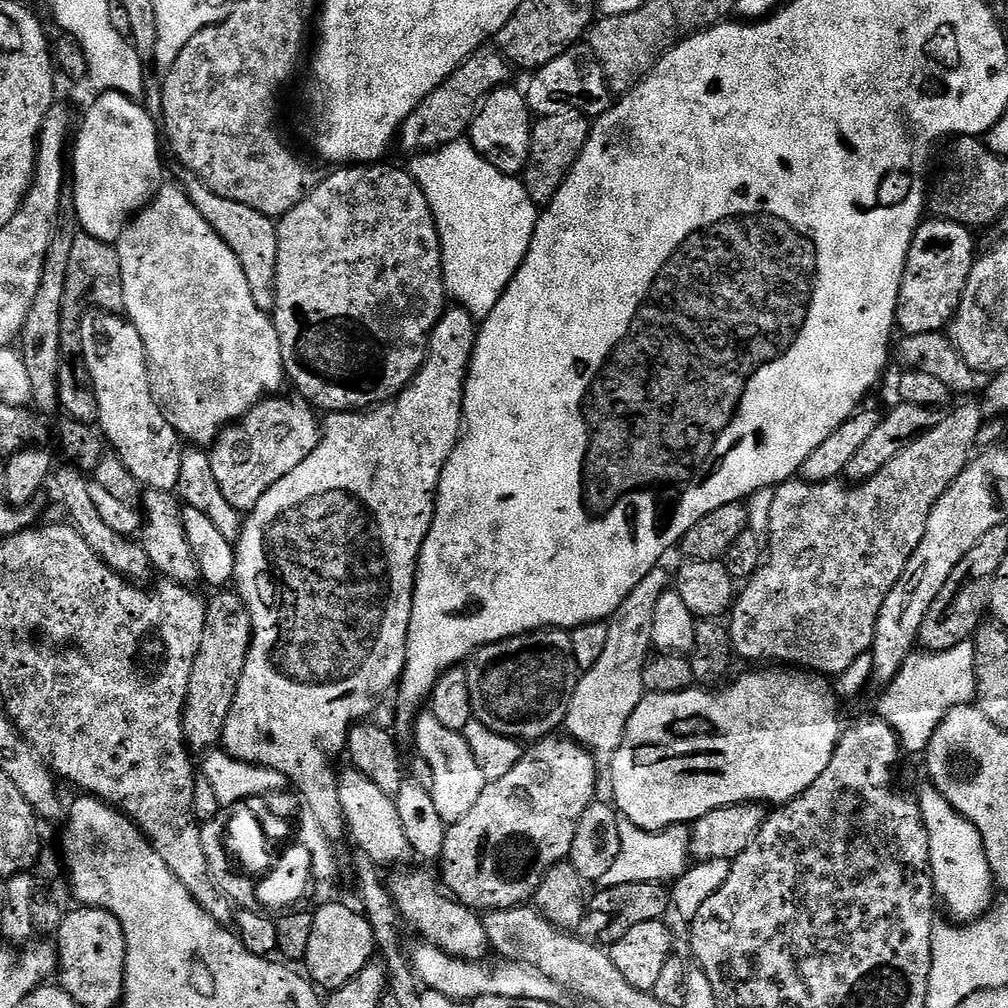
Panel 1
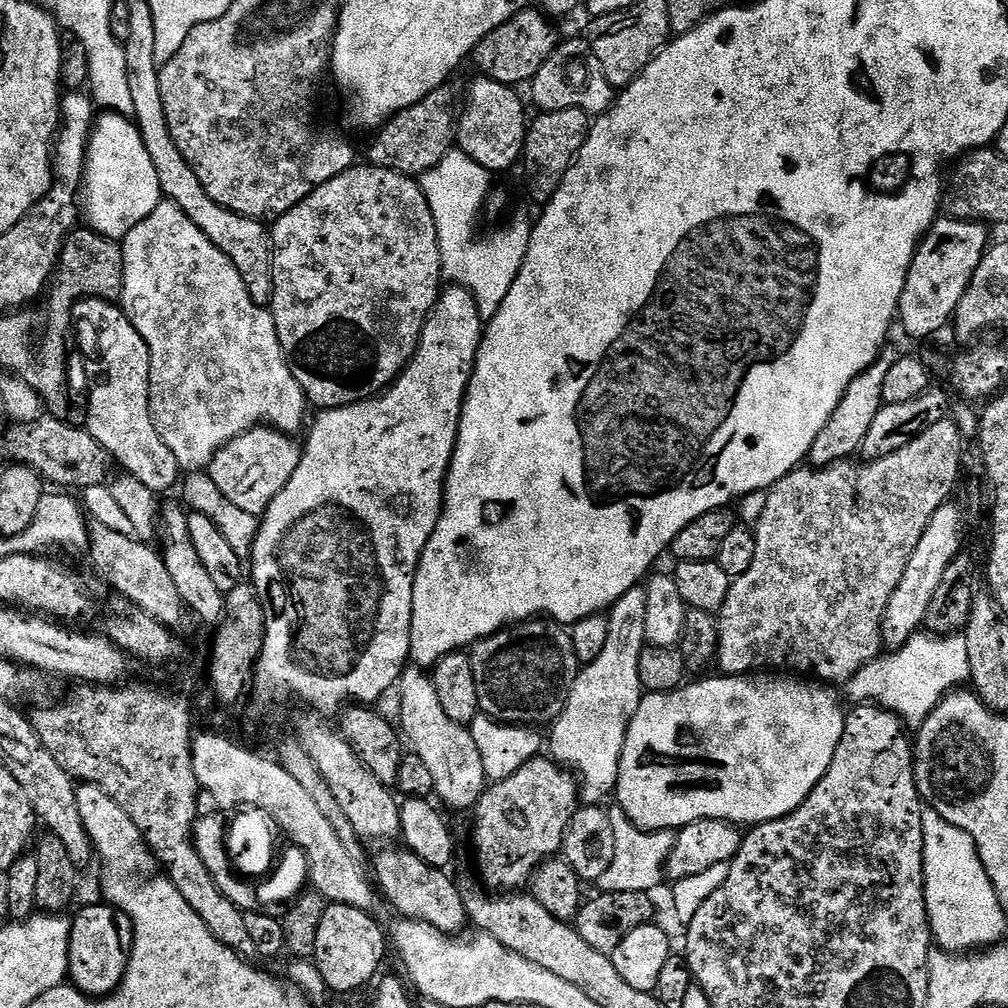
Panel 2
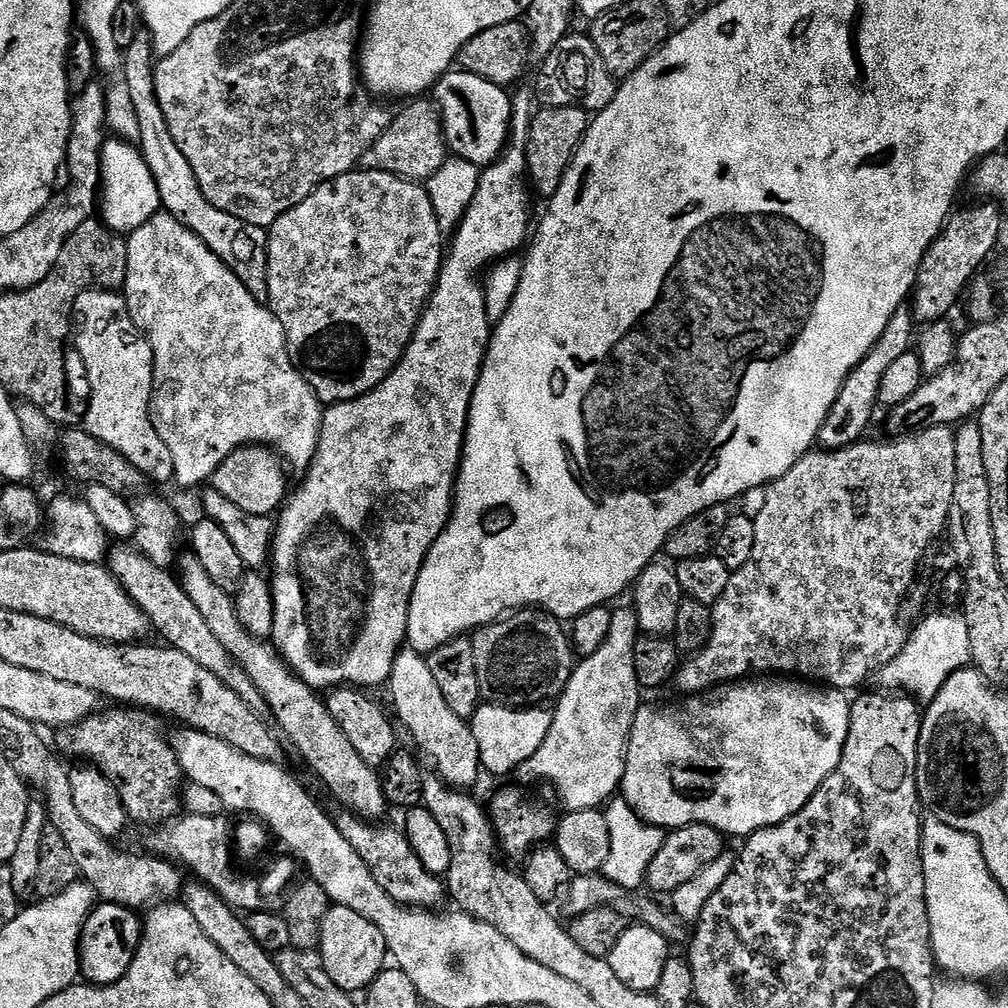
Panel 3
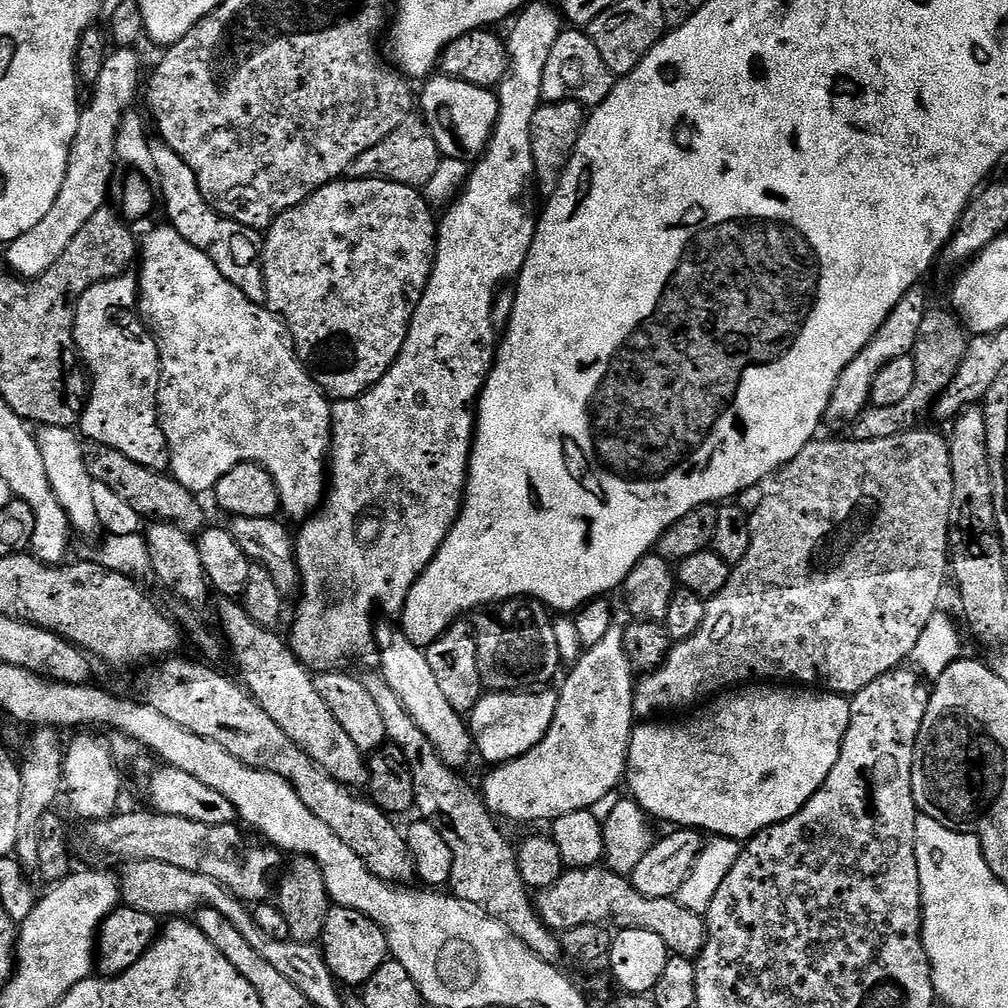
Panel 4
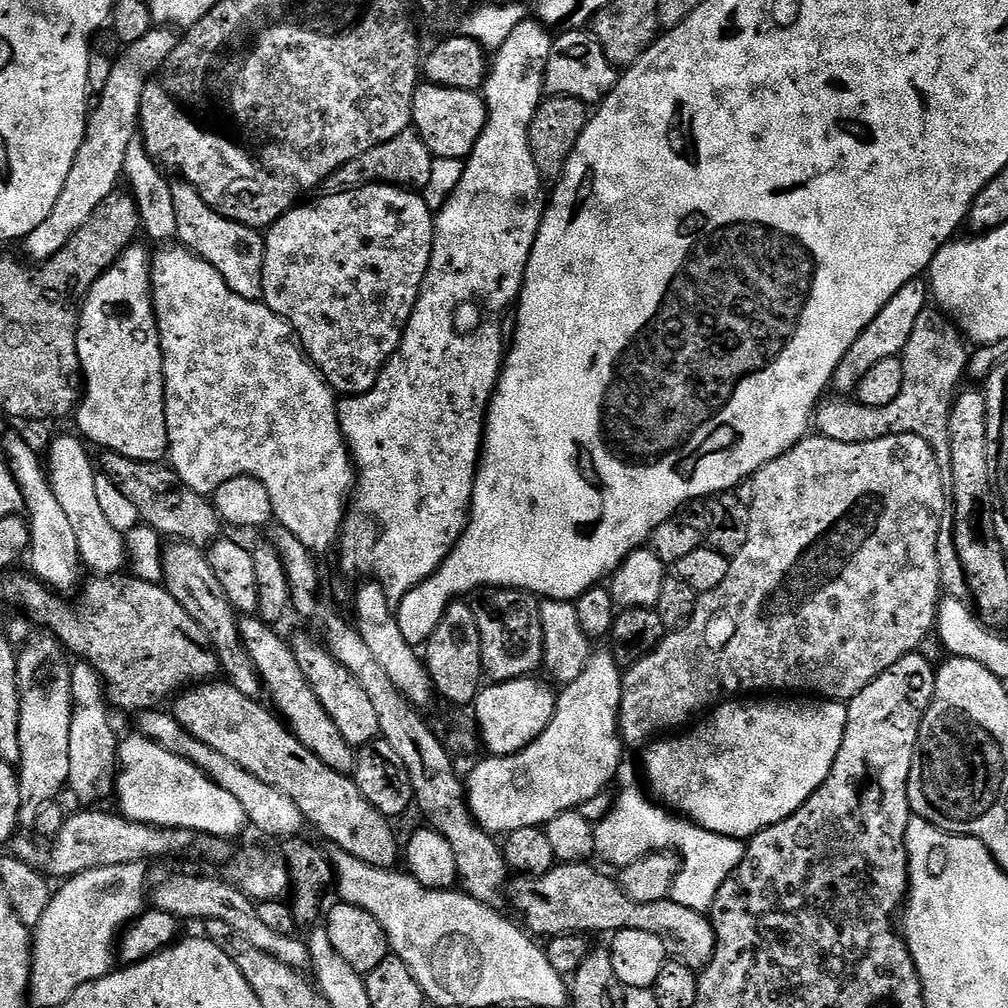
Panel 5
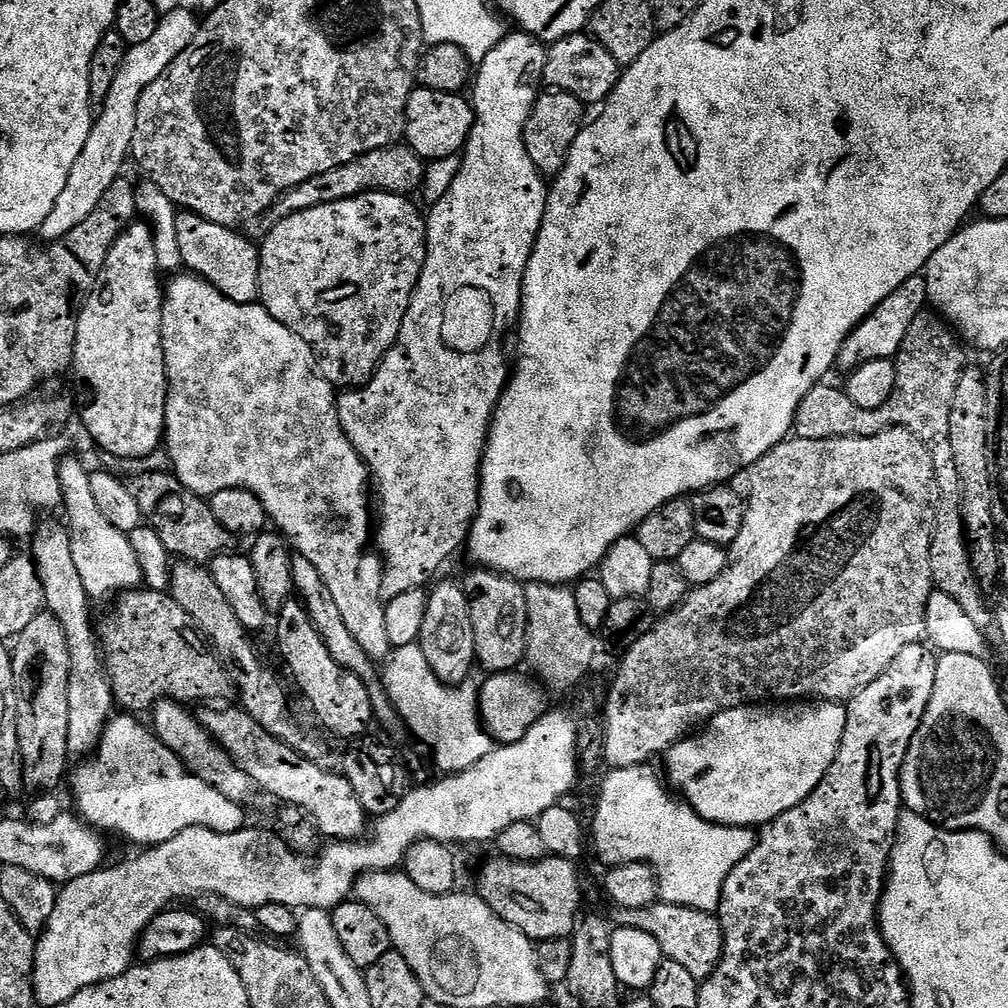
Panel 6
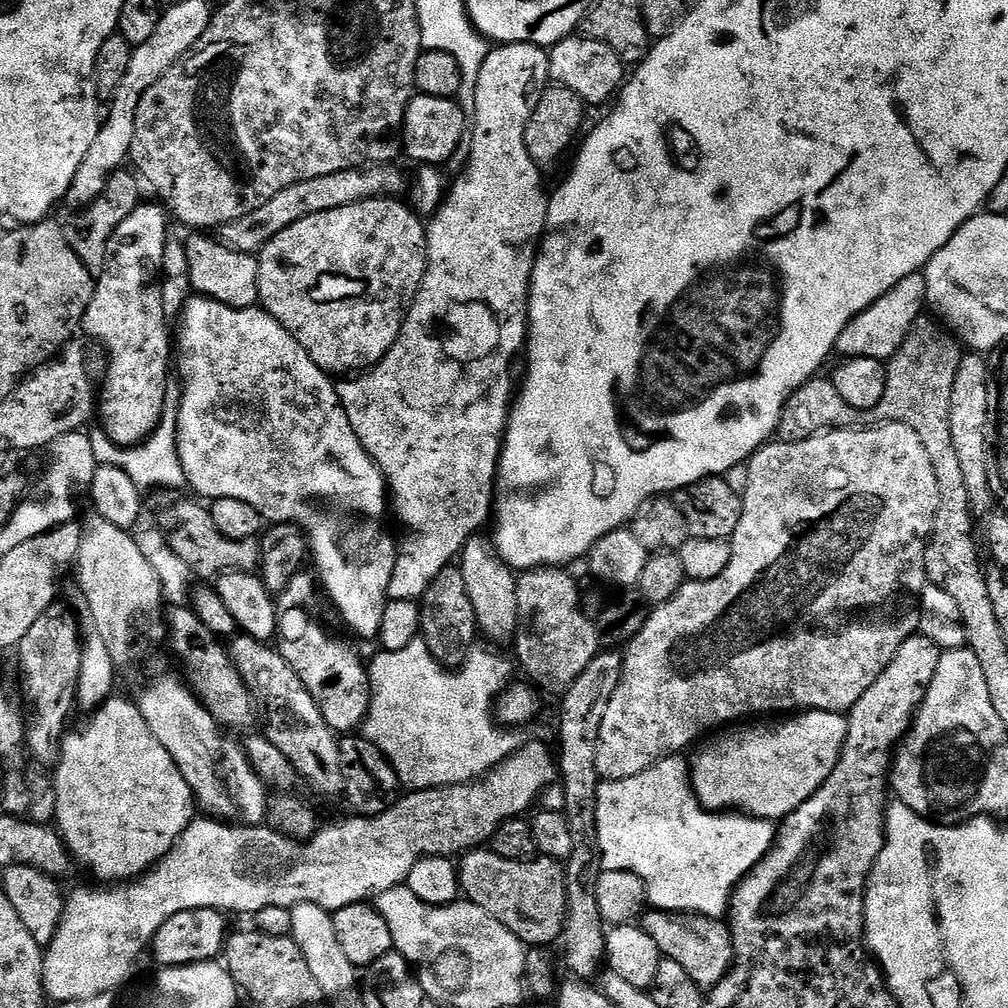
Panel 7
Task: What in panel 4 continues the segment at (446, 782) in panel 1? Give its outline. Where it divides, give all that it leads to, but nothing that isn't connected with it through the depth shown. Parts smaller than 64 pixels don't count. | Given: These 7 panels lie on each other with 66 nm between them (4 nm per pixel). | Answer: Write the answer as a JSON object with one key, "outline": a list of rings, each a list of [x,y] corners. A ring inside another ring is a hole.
{"outline":[[[384,623],[388,624],[376,628],[379,671],[383,672],[386,682],[390,682],[394,694],[402,698],[402,706],[410,710],[410,718],[418,722],[418,730],[422,730],[422,734],[434,742],[434,750],[438,750],[442,762],[451,768],[464,770],[468,759],[474,756],[472,733],[465,717],[456,712],[442,694],[434,673],[430,671],[430,662],[426,662],[425,649],[414,646],[414,642],[410,642],[410,638],[406,638],[406,634],[395,623]]]}

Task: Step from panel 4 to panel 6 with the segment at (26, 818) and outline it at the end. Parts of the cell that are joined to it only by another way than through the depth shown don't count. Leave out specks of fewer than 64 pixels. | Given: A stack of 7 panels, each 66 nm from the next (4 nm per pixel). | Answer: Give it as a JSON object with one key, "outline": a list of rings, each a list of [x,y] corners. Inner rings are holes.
{"outline":[[[42,611],[35,618],[34,622],[30,622],[30,626],[26,626],[26,630],[22,630],[20,636],[15,637],[14,647],[11,649],[13,660],[13,672],[16,675],[16,683],[19,687],[18,692],[18,738],[21,742],[21,752],[23,762],[25,764],[25,780],[27,787],[34,790],[56,790],[60,784],[60,779],[64,776],[64,771],[68,768],[68,760],[70,761],[70,753],[68,751],[68,735],[70,734],[70,670],[72,669],[70,660],[70,646],[68,645],[68,635],[62,626],[62,622],[57,616],[50,611]]]}

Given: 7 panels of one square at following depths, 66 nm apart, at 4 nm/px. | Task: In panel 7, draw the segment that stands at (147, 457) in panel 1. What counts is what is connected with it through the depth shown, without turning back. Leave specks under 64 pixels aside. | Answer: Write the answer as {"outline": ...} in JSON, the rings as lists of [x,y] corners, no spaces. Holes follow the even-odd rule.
{"outline":[[[141,202],[114,230],[108,243],[104,269],[98,274],[94,298],[90,298],[90,306],[84,312],[82,325],[83,331],[88,331],[108,351],[102,391],[98,396],[98,424],[114,443],[123,448],[133,448],[152,435],[164,417],[164,405],[170,400],[168,363],[171,360],[173,363],[174,360],[174,340],[171,335],[168,337],[170,318],[164,313],[162,302],[162,258],[170,238],[169,217],[165,209],[159,203],[156,204]]]}

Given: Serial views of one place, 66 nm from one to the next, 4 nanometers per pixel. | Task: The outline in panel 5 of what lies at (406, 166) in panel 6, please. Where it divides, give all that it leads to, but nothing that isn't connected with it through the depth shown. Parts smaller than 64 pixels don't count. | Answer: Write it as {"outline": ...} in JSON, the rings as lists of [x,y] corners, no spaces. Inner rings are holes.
{"outline":[[[409,130],[398,134],[398,138],[390,138],[382,146],[374,146],[374,150],[366,150],[366,154],[358,154],[351,162],[346,162],[330,178],[326,178],[322,188],[325,193],[343,192],[349,188],[361,188],[367,184],[393,184],[395,188],[407,188],[409,190],[424,190],[424,187],[432,180],[432,164],[434,157],[426,142],[415,130]]]}

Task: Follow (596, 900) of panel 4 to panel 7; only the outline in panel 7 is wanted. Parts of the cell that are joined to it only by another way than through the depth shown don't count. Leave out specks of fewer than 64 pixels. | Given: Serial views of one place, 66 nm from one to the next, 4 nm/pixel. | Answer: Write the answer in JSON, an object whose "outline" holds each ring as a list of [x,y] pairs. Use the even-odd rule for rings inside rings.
{"outline":[[[481,846],[465,852],[459,857],[460,891],[474,906],[482,906],[486,914],[498,918],[502,926],[516,935],[526,946],[552,946],[561,939],[564,931],[564,919],[568,916],[568,895],[566,894],[566,878],[564,864],[551,860],[548,856],[537,855],[531,860],[515,860],[502,858],[492,852],[491,847]],[[648,910],[639,917],[638,924],[646,934],[650,934],[650,938],[654,938],[654,942],[658,942],[661,957],[678,962],[678,966],[683,966],[686,974],[690,974],[690,978],[694,978],[694,982],[698,982],[702,989],[718,986],[718,982],[722,982],[724,975],[732,969],[732,930],[723,919],[715,916],[697,916],[695,912]]]}

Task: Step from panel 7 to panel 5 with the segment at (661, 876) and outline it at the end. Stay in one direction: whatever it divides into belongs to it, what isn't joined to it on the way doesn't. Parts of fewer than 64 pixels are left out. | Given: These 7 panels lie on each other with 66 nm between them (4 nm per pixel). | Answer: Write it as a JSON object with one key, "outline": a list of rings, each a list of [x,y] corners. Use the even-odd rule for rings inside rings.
{"outline":[[[636,788],[626,789],[617,798],[616,809],[606,813],[604,821],[597,823],[595,829],[596,852],[608,864],[623,866],[633,864],[650,852],[675,852],[680,858],[680,869],[672,883],[670,898],[702,913],[711,909],[722,882],[726,882],[726,878],[730,878],[732,871],[742,862],[746,847],[743,840],[714,834],[679,814],[673,814],[650,798],[647,791],[639,792]]]}

